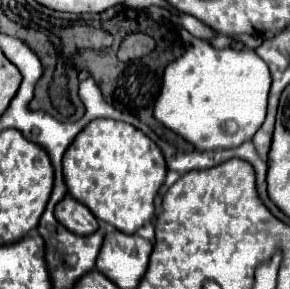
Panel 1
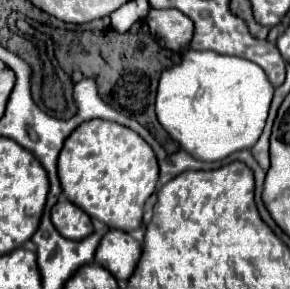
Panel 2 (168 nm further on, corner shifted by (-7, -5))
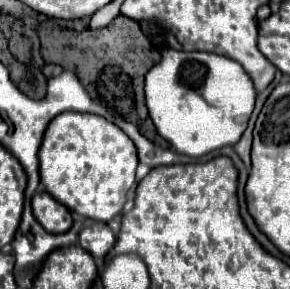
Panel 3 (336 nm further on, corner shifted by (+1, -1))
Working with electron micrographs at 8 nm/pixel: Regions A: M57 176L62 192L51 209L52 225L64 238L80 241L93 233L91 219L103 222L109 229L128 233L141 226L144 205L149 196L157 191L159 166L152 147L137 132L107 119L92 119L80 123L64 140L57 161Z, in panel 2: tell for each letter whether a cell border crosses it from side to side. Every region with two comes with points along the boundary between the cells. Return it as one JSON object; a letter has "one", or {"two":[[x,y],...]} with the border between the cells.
{"A":{"two":[[61,195],[77,205],[91,218]]}}

